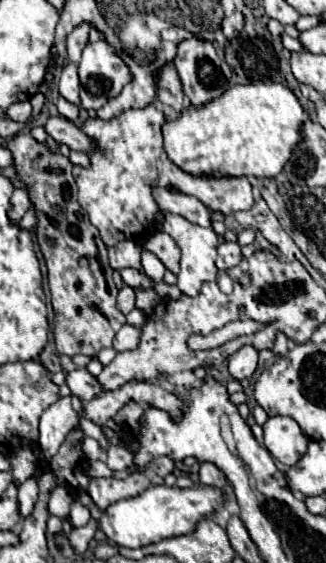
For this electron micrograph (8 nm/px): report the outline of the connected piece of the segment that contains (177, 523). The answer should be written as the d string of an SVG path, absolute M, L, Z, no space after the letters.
M148 487L136 497L116 501L106 507L100 517L100 529L106 533L108 541L114 541L122 547L142 547L154 541L192 533L198 521L210 515L216 507L224 503L226 495L216 487L196 487L196 489L178 489L178 487Z

